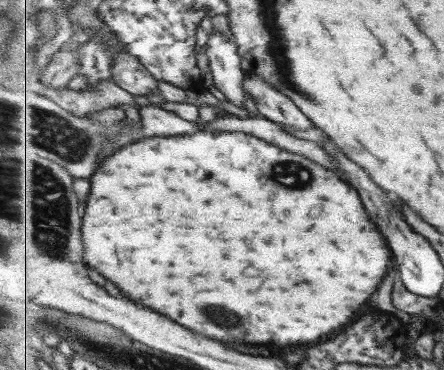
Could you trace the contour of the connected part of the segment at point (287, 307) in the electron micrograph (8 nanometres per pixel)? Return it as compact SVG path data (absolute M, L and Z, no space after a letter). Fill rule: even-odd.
M197 131L192 135L178 136L177 138L171 137L144 137L145 140L137 142L137 144L131 144L119 152L115 152L113 156L109 156L103 166L97 170L97 174L91 178L93 182L93 188L91 188L91 196L89 196L89 202L87 202L87 216L83 220L83 236L85 236L85 246L87 246L87 266L91 269L97 270L99 274L106 280L113 280L117 283L117 286L123 291L124 296L129 299L143 305L145 307L157 308L159 312L167 314L171 320L179 322L179 324L186 326L187 328L194 330L195 332L213 337L214 339L225 340L225 342L247 342L247 344L267 344L267 342L275 342L279 346L299 346L299 344L311 344L311 342L319 342L323 338L329 338L333 336L337 330L341 332L347 324L351 324L357 316L361 316L361 310L363 306L367 304L367 300L379 290L381 282L391 274L391 268L398 266L398 262L393 257L393 249L389 246L390 242L385 240L385 236L381 234L378 224L371 219L367 207L363 204L362 195L360 192L351 185L347 180L339 177L339 173L335 173L333 169L327 169L323 165L311 160L311 158L305 157L299 153L285 150L273 143L267 142L262 138L257 138L255 135L247 134L245 132L237 131Z

